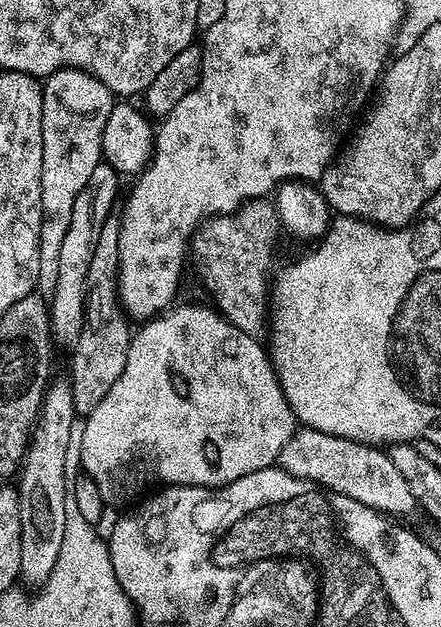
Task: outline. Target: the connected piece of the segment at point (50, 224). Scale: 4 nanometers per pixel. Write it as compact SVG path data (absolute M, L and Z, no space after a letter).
M60 68L44 77L41 84L43 98L43 210L41 211L41 229L39 230L39 274L37 288L42 293L51 294L55 290L55 280L59 278L59 250L63 247L63 238L67 235L67 226L71 226L71 210L75 210L75 198L79 190L87 186L95 166L103 162L101 139L103 126L111 118L115 103L113 91L97 76L85 72L82 68Z

